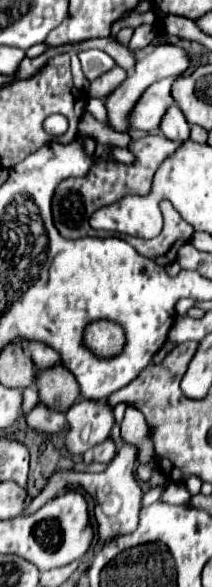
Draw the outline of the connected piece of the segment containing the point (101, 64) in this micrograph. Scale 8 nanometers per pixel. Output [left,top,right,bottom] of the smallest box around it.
[78,49,116,81]

